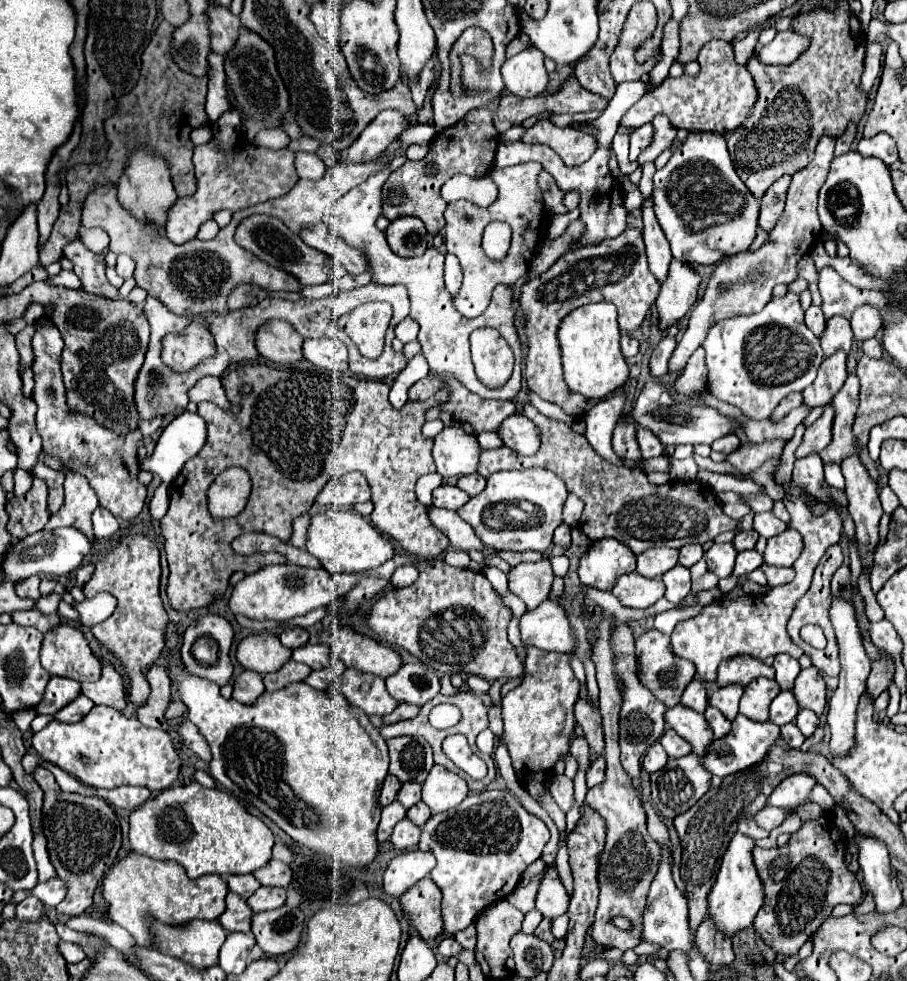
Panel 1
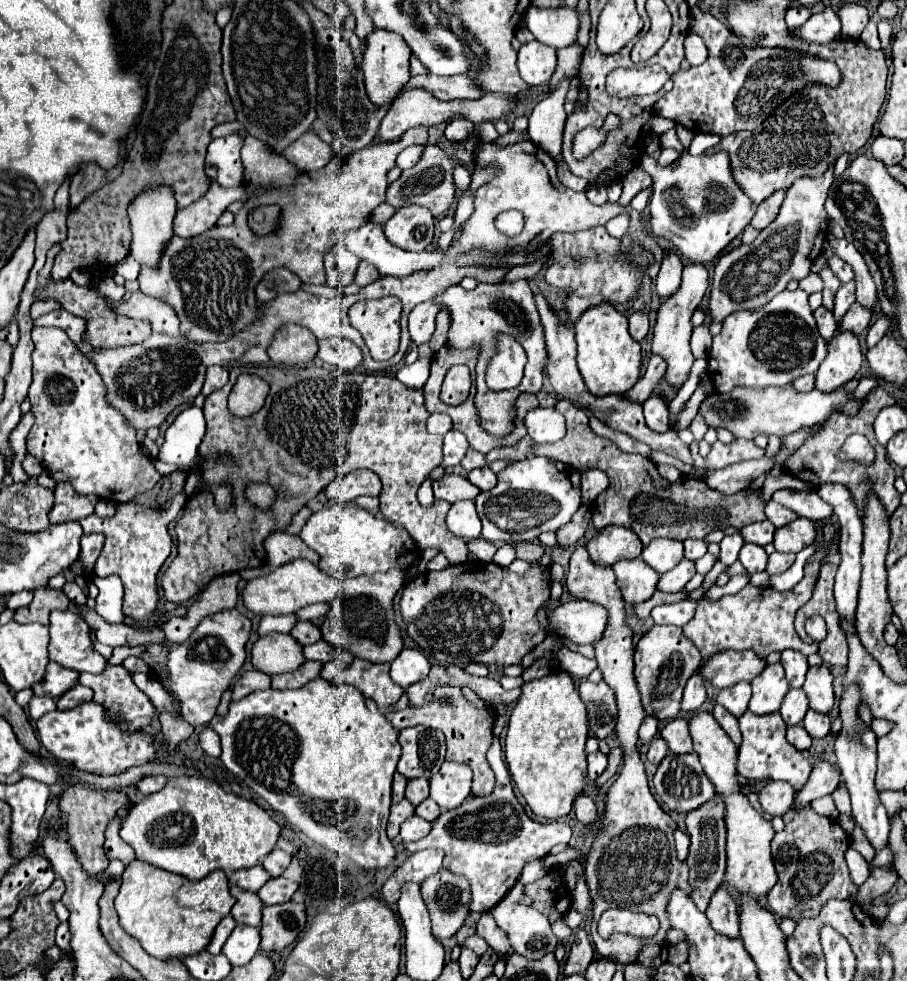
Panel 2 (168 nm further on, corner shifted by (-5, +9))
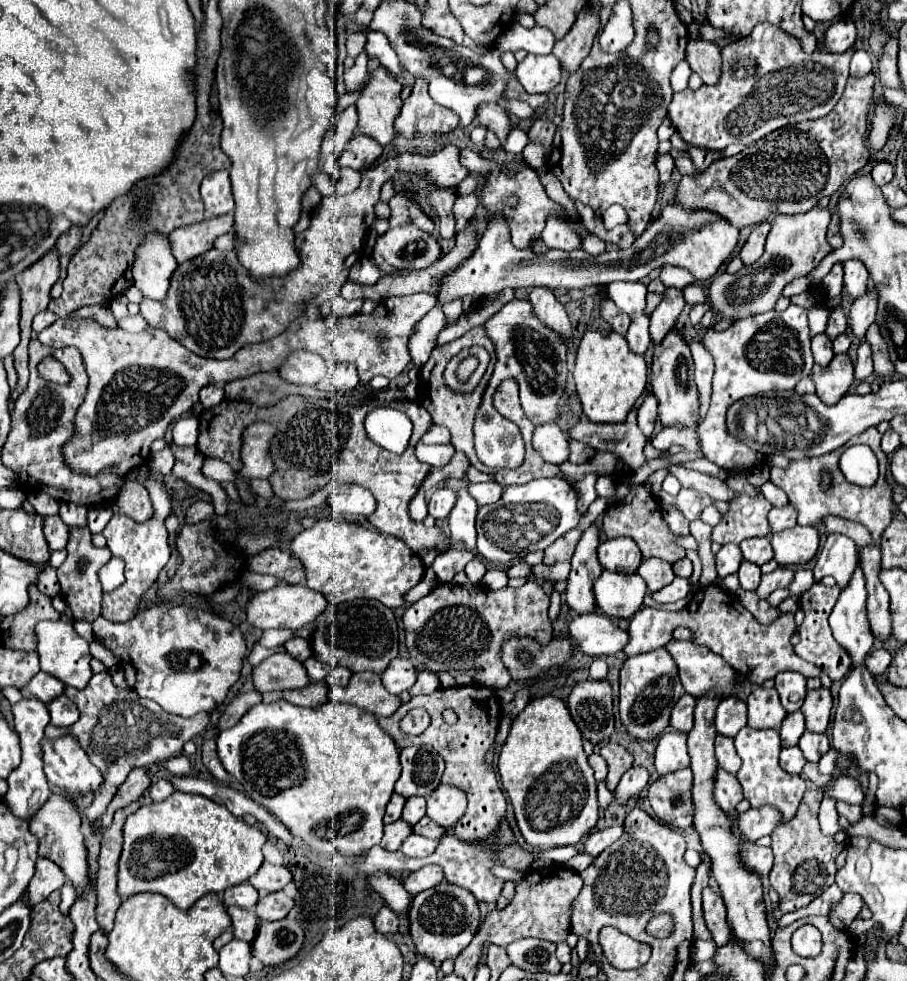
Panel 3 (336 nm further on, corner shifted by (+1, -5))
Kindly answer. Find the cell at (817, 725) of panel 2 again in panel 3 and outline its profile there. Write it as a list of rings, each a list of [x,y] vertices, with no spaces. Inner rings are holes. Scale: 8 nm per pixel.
[[[805,732],[799,740],[799,748],[803,752],[803,756],[809,762],[819,762],[819,758],[831,748],[829,740],[825,734],[817,734],[817,732]]]

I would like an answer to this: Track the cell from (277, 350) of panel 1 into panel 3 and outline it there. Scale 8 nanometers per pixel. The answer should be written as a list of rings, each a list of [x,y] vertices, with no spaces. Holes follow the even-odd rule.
[[[297,350],[289,354],[289,358],[279,366],[277,372],[287,382],[315,386],[327,376],[327,362],[319,358],[319,354]]]

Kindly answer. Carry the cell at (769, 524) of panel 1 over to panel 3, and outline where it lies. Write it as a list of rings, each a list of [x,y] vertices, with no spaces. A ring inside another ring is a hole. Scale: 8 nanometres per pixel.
[[[789,504],[785,508],[771,508],[769,516],[769,528],[771,528],[771,534],[777,534],[781,530],[787,530],[787,528],[793,528],[797,522],[797,514],[795,514],[795,508]]]

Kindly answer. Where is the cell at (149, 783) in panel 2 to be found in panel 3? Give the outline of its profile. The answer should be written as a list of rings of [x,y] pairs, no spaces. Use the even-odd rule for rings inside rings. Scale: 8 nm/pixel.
[[[157,780],[157,782],[153,782],[153,786],[149,788],[149,796],[151,796],[153,802],[165,800],[167,796],[171,796],[171,792],[175,792],[175,790],[173,790],[173,786],[171,786],[167,780]]]

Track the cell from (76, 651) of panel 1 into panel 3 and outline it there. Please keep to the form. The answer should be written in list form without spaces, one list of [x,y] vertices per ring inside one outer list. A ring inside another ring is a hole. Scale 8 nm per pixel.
[[[57,620],[57,622],[39,622],[39,626],[35,628],[37,630],[37,652],[39,652],[39,660],[41,660],[41,670],[59,678],[61,682],[65,682],[67,686],[73,686],[73,688],[85,688],[87,682],[91,680],[91,654],[89,654],[89,644],[87,640],[83,640],[71,622],[63,622],[63,620]]]

